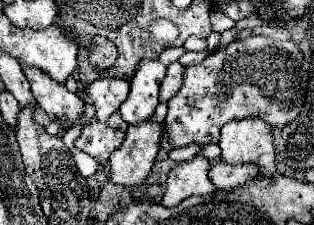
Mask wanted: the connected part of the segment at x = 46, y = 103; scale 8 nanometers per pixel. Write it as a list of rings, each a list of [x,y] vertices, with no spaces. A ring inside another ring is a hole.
[[[23,63],[21,67],[27,81],[31,83],[31,93],[37,105],[47,115],[55,117],[59,127],[71,127],[75,121],[79,121],[83,113],[83,99],[77,93],[69,91],[65,83],[57,83],[49,75],[41,73],[41,69],[37,67],[25,67]],[[59,119],[65,119],[65,121],[59,121]]]

